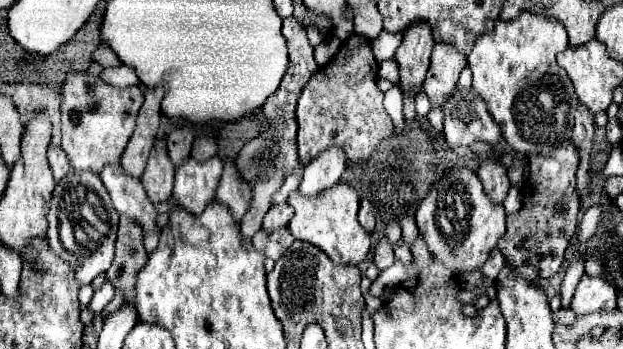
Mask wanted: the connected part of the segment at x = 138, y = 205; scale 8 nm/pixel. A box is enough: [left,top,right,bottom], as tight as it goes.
[100,166,160,234]

